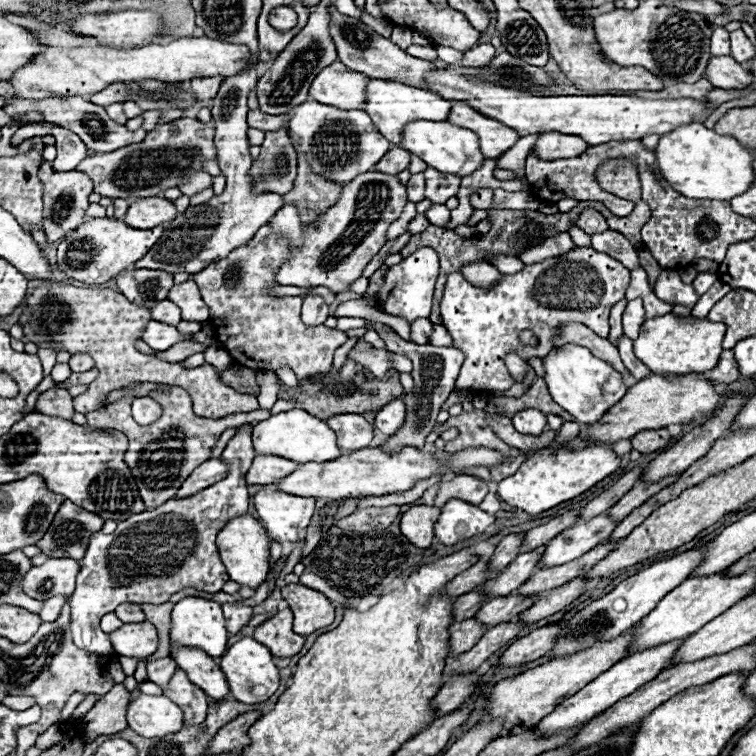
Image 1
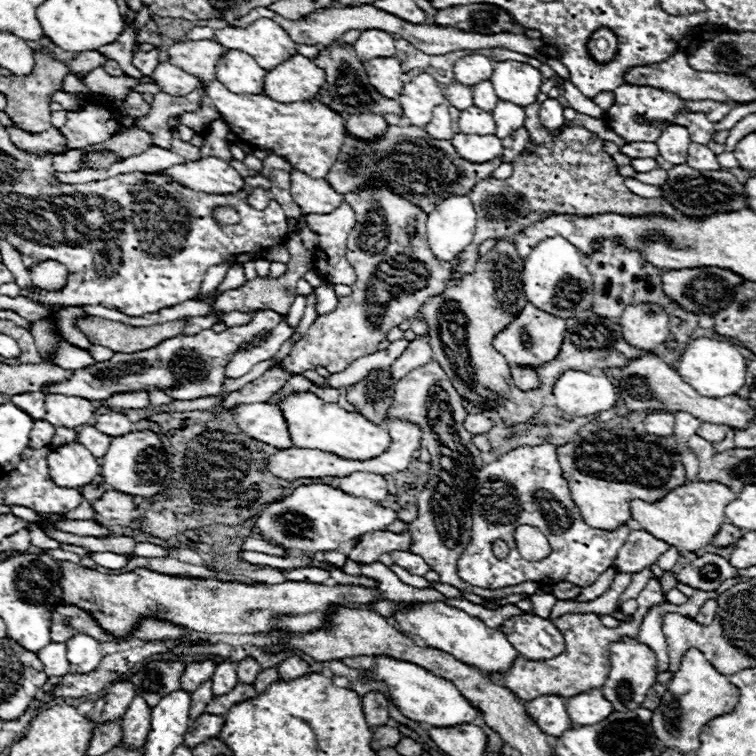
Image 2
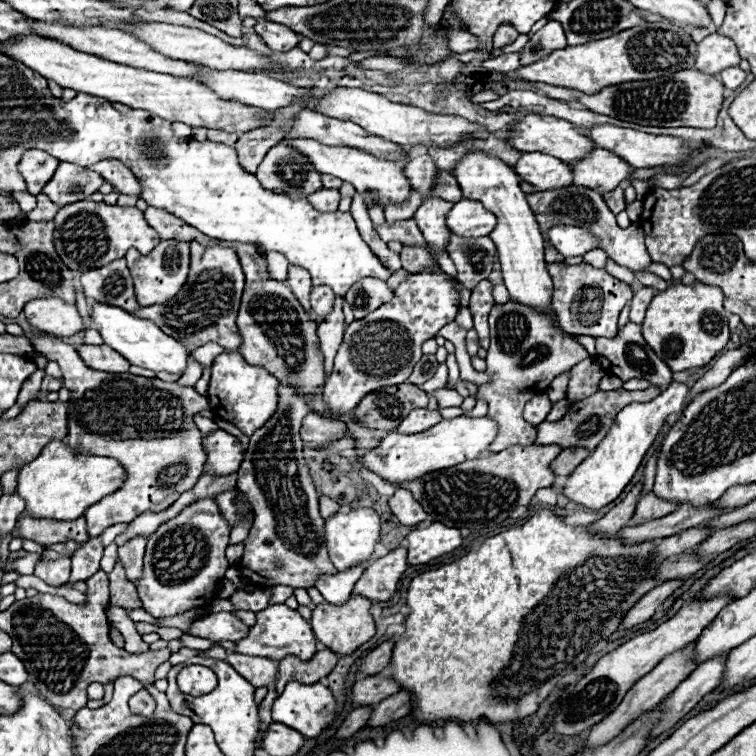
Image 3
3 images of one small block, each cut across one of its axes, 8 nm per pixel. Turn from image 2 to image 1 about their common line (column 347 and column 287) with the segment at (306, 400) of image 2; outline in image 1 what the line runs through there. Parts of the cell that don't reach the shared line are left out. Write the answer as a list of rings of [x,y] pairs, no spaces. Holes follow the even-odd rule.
[[[292,408],[288,412],[280,412],[276,416],[270,416],[258,424],[254,424],[252,430],[252,442],[256,454],[276,454],[294,462],[328,462],[332,458],[338,458],[342,452],[336,446],[336,434],[334,430],[320,418],[308,414],[302,408]]]

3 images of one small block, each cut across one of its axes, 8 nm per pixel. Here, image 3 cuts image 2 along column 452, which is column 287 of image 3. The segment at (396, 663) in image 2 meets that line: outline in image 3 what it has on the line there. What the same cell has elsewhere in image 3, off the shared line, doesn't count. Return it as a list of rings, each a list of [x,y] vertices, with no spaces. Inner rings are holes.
[[[290,682],[284,688],[284,692],[276,698],[276,702],[272,706],[272,718],[274,718],[274,722],[292,726],[294,730],[300,730],[300,734],[304,734],[306,738],[316,738],[328,726],[332,726],[332,722],[336,718],[336,700],[330,692],[330,688],[326,688],[320,682],[316,682],[316,684]]]

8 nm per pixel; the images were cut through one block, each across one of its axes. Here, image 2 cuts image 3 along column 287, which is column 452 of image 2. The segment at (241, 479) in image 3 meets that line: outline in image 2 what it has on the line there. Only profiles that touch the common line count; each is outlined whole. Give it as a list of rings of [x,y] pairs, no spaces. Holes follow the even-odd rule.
[[[430,360],[426,366],[412,370],[400,382],[396,382],[394,402],[388,410],[388,420],[398,418],[408,420],[420,428],[420,446],[430,452],[432,468],[424,490],[418,494],[418,518],[408,526],[412,532],[410,552],[420,554],[428,562],[430,570],[440,574],[442,584],[456,586],[482,598],[498,598],[508,594],[534,596],[538,590],[537,582],[524,581],[514,586],[488,590],[470,586],[456,574],[456,560],[462,554],[464,546],[470,542],[472,518],[468,510],[472,502],[472,490],[476,486],[476,472],[482,468],[482,458],[480,450],[472,442],[472,434],[464,428],[466,412],[462,408],[462,400],[436,360]]]

